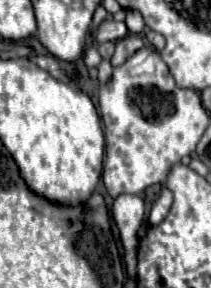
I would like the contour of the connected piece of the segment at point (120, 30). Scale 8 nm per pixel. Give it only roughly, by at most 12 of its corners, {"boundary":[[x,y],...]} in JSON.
{"boundary":[[104,20],[94,32],[98,42],[120,40],[128,34],[124,22]]}

